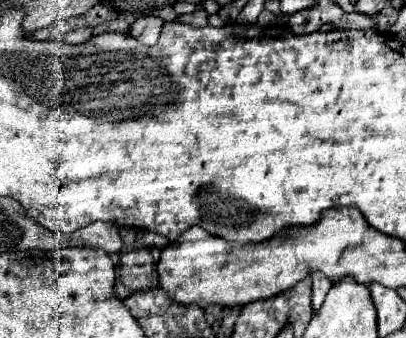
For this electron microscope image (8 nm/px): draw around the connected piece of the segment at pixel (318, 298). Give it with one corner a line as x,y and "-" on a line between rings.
313,273
311,279
313,279
313,295
311,295
311,299
313,299
313,309
317,311
321,307
321,303
323,303
323,299
325,299
327,291
333,287
333,283
321,273

